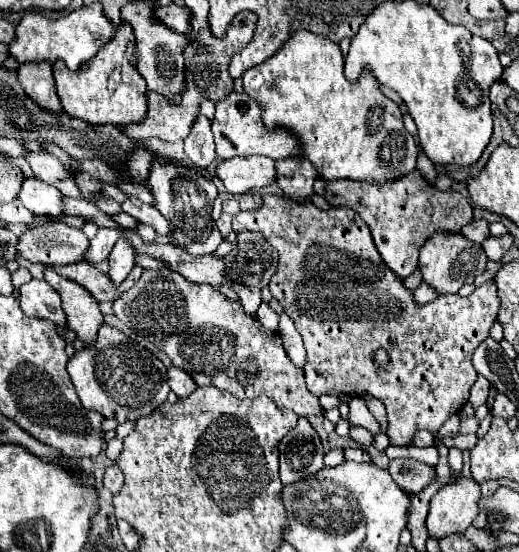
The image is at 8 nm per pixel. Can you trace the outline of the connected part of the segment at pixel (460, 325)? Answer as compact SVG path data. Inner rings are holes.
M265 195L263 199L265 199L265 203L263 203L261 209L257 209L257 211L243 211L243 213L235 215L233 221L231 221L231 227L233 227L235 233L243 233L243 231L261 233L265 237L265 241L271 243L277 249L277 253L279 253L279 267L277 267L277 273L273 275L273 281L269 283L269 289L273 293L273 299L277 299L283 305L285 313L293 319L297 331L303 337L303 343L305 343L305 349L307 349L307 365L305 365L307 389L311 393L315 393L315 395L325 395L325 393L329 393L329 395L349 395L349 397L371 395L371 397L383 401L385 407L387 407L387 417L389 417L389 431L387 431L387 435L389 435L389 443L391 445L411 445L411 441L413 441L413 437L415 437L415 433L419 429L427 429L431 433L437 433L441 429L441 425L451 415L457 415L459 409L467 403L469 389L471 389L471 385L477 379L477 373L475 373L473 363L471 363L471 355L479 347L479 343L489 337L489 329L495 323L497 313L499 313L499 297L497 297L495 281L489 281L489 283L477 287L469 297L461 297L461 295L439 295L433 303L417 305L413 301L413 291L405 289L403 287L403 281L397 281L395 273L383 263L381 255L377 253L377 249L373 245L369 227L365 225L365 221L361 217L357 217L357 213L353 209L349 209L349 207L341 207L341 209L335 207L335 209L329 209L329 211L321 211L313 203L297 205L289 197ZM377 349L383 349L389 355L389 363L383 369L375 365L375 355L373 353Z

